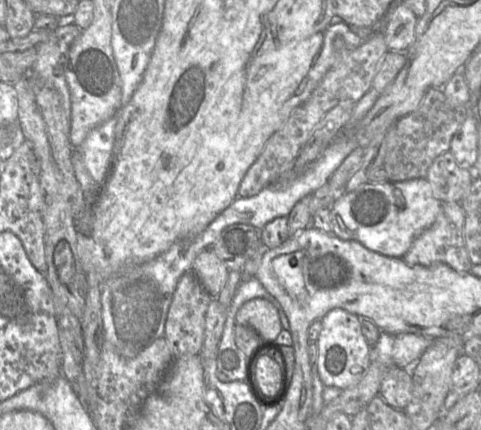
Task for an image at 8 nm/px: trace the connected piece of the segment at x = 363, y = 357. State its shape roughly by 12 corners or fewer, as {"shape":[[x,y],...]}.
{"shape":[[358,315],[321,319],[317,372],[342,390],[365,375],[373,350]]}

